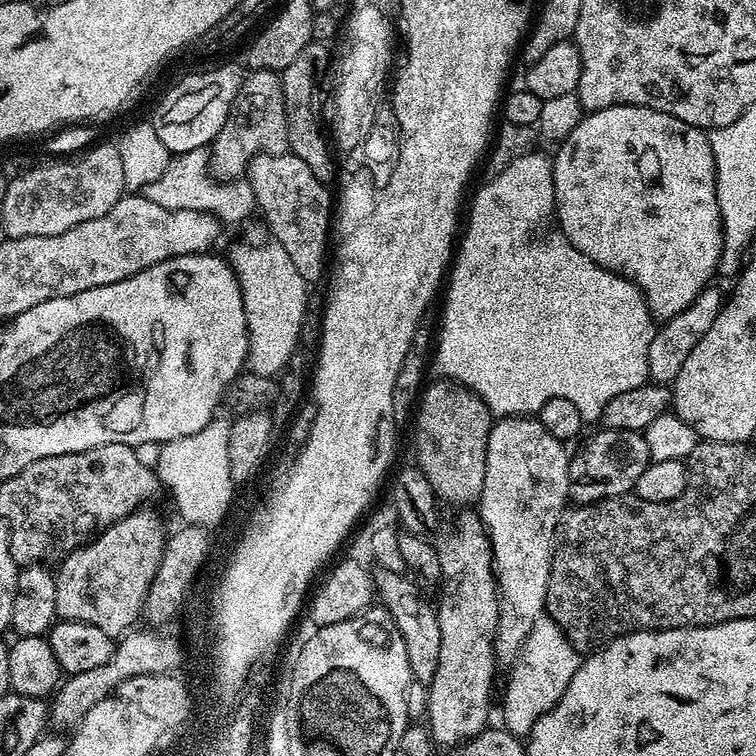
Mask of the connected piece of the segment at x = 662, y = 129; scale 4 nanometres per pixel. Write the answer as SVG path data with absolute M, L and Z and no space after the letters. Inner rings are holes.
M619 104L603 108L597 112L587 113L581 119L568 137L559 141L560 148L552 160L552 177L554 178L554 194L556 195L555 219L560 219L559 231L571 244L581 251L588 259L592 259L600 267L615 272L632 281L641 290L648 308L652 311L657 321L663 322L674 318L698 294L703 288L709 287L711 276L717 275L716 267L722 254L724 239L722 238L722 226L720 225L720 211L718 210L718 198L716 197L716 171L714 170L714 156L712 147L708 141L709 133L702 128L695 128L670 114L662 114L653 108L643 108L637 104Z

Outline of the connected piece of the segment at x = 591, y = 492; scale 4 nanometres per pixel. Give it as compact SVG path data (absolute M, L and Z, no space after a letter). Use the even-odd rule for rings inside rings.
M621 428L599 431L574 452L568 462L568 495L576 506L629 495L635 489L638 474L642 474L650 463L648 447L641 433Z

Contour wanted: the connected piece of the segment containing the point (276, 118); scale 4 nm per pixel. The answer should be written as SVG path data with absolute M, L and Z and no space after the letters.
M257 68L245 75L230 114L210 145L211 174L218 181L235 181L248 171L255 156L282 156L289 151L286 106L277 73Z

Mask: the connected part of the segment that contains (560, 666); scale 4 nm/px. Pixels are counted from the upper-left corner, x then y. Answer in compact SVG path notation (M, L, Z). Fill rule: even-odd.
M545 614L539 616L511 665L512 673L508 676L508 686L504 690L503 727L521 738L527 737L533 726L566 694L566 686L570 686L570 678L578 670L581 653L568 639L566 634Z

